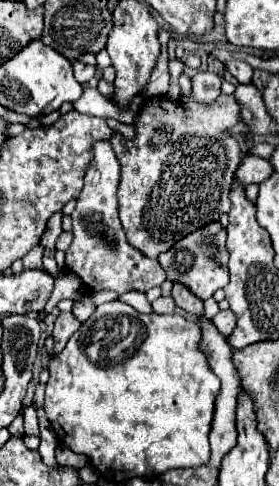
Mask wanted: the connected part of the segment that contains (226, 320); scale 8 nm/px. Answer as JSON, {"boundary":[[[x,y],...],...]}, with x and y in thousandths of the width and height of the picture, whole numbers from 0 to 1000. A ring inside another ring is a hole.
{"boundary":[[[792,638],[792,642],[778,642],[778,646],[763,650],[756,663],[771,667],[771,675],[778,675],[799,691],[821,691],[821,687],[835,683],[835,675],[842,675],[842,646],[821,642],[821,638]]]}

